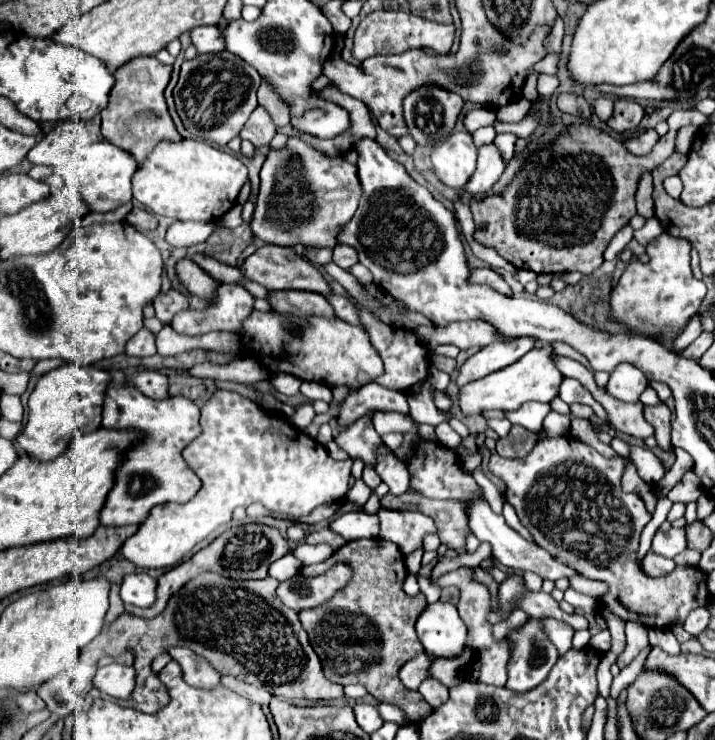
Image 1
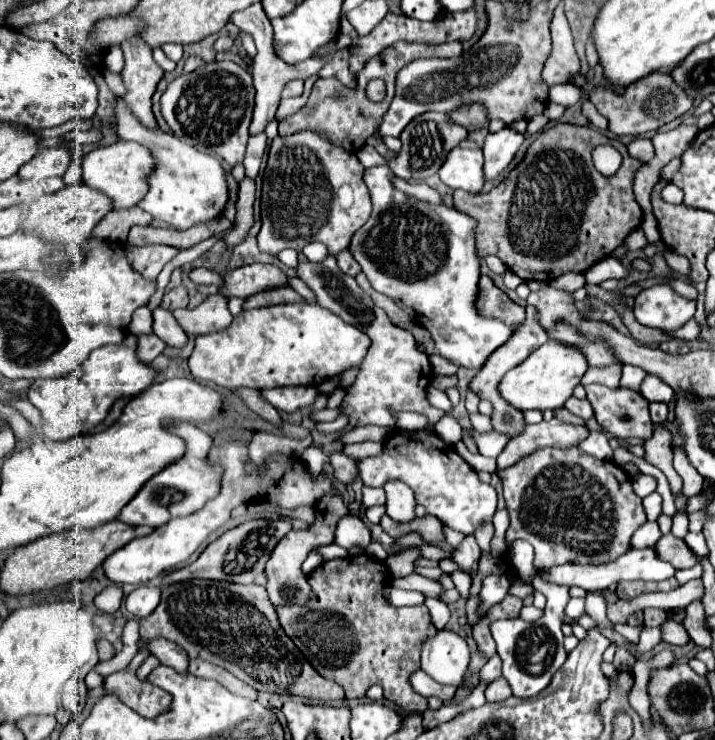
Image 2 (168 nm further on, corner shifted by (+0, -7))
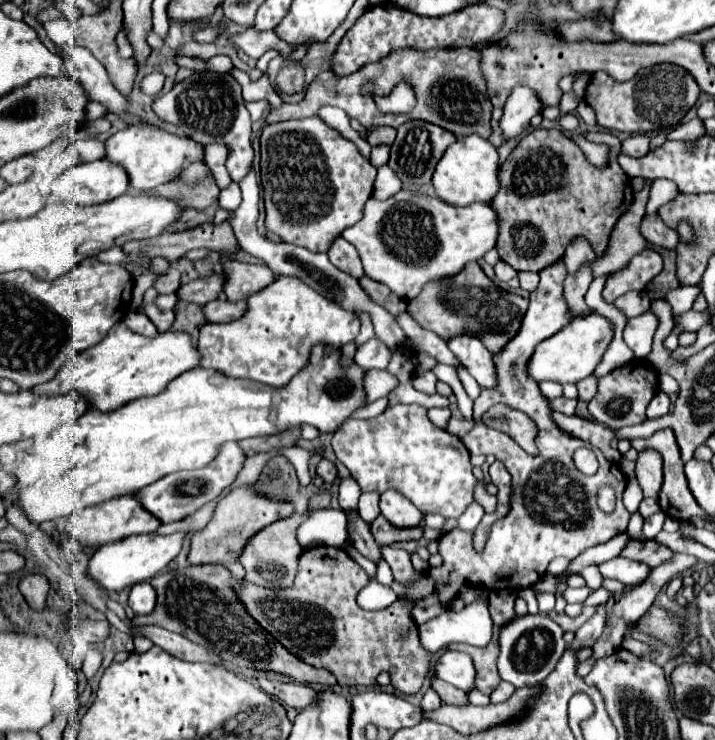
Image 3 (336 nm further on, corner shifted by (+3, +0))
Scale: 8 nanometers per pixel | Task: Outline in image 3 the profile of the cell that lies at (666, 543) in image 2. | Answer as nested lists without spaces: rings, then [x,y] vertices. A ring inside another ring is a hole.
[[[632,540],[632,544],[626,544],[622,556],[644,562],[644,564],[654,568],[654,566],[660,566],[660,564],[668,562],[674,556],[674,552],[670,548],[666,548],[666,546],[662,546],[656,540],[646,540],[646,542]]]

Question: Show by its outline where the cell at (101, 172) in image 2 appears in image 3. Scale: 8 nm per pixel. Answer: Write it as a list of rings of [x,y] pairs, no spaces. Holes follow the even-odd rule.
[[[142,126],[142,128],[124,128],[112,134],[106,142],[106,160],[122,166],[128,172],[130,186],[138,190],[148,190],[176,178],[188,164],[200,160],[204,156],[202,144],[188,140],[184,136],[170,134],[158,126]]]

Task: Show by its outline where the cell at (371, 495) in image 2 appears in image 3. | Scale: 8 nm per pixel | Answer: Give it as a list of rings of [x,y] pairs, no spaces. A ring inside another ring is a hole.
[[[364,492],[360,496],[360,504],[358,504],[358,512],[360,512],[360,518],[366,520],[366,522],[372,522],[378,514],[380,514],[380,508],[378,508],[378,492]]]

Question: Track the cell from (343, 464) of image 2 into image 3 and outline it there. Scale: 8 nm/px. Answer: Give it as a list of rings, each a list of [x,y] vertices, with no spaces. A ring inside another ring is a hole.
[[[326,458],[320,460],[316,472],[318,472],[318,474],[324,478],[324,482],[328,482],[328,484],[334,482],[334,480],[338,478],[338,468],[336,468],[336,464],[330,462],[330,460],[326,460]]]

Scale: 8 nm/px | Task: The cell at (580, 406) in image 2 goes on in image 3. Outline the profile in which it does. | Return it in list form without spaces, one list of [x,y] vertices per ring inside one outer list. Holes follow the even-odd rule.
[[[594,376],[584,378],[584,380],[580,380],[580,384],[576,384],[576,388],[578,388],[578,400],[590,402],[596,394],[596,378]]]

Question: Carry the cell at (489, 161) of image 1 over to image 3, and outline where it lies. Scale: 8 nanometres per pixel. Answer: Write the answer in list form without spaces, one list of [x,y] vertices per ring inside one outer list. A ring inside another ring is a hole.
[[[516,86],[504,106],[504,116],[500,118],[500,128],[502,128],[502,138],[508,142],[522,134],[530,118],[540,112],[540,102],[536,94],[526,88],[526,86]]]

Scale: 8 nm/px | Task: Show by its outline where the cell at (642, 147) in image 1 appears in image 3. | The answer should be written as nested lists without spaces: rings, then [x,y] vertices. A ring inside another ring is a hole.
[[[636,134],[636,136],[628,136],[622,142],[622,154],[628,154],[632,158],[640,158],[648,152],[648,142],[650,138],[646,134]]]

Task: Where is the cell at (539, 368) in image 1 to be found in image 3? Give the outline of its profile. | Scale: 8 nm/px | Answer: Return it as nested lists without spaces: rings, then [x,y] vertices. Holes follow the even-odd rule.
[[[592,312],[586,318],[572,320],[560,332],[556,332],[548,340],[542,340],[536,346],[532,358],[528,360],[526,374],[528,374],[528,378],[532,378],[538,384],[546,382],[546,380],[562,384],[562,386],[576,384],[594,372],[594,368],[602,360],[602,354],[608,348],[610,340],[612,340],[612,328],[604,316]]]

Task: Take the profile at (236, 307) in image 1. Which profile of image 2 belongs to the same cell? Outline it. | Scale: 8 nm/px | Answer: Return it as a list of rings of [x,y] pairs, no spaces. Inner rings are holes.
[[[219,293],[207,297],[195,309],[175,309],[173,317],[183,327],[183,331],[191,333],[191,335],[205,335],[205,333],[223,331],[233,321],[233,317],[227,309],[227,297],[223,297]]]

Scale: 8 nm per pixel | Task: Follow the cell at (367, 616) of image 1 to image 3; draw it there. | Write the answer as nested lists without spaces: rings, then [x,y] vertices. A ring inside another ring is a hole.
[[[318,546],[302,552],[300,568],[292,588],[272,592],[248,582],[236,584],[236,588],[240,588],[240,600],[244,600],[244,606],[248,608],[248,612],[252,612],[252,618],[258,620],[260,626],[264,626],[264,630],[272,632],[276,640],[280,640],[294,656],[298,656],[306,664],[330,670],[338,678],[340,686],[372,686],[376,684],[376,676],[380,672],[388,672],[394,690],[412,696],[430,676],[430,664],[434,656],[420,642],[418,626],[412,618],[414,604],[412,600],[397,599],[381,611],[366,612],[356,604],[356,596],[360,588],[366,586],[366,582],[366,572],[342,548]]]

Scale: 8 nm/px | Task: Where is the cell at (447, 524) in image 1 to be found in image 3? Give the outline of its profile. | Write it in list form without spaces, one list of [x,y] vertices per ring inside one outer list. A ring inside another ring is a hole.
[[[380,514],[372,526],[370,526],[374,538],[378,544],[392,544],[392,542],[400,542],[400,540],[420,540],[422,538],[422,528],[396,528],[392,526],[388,520],[384,520],[384,516]]]

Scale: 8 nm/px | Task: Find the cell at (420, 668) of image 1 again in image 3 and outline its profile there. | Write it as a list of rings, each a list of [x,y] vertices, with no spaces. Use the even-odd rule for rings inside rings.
[[[432,678],[432,690],[436,690],[438,696],[442,698],[442,702],[446,702],[446,704],[468,704],[464,690],[456,688],[440,678]]]

